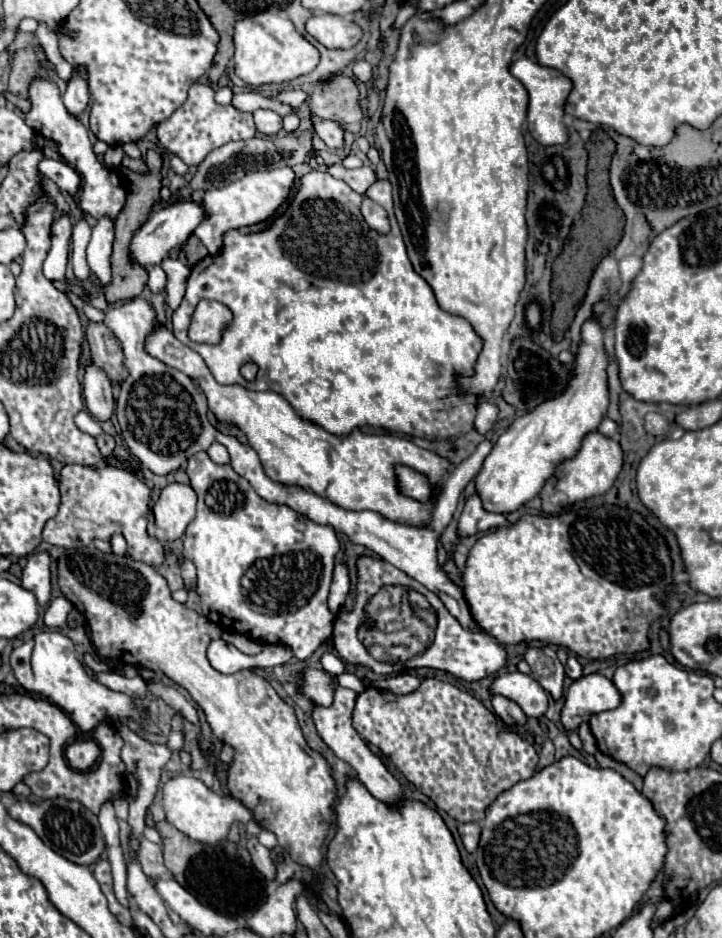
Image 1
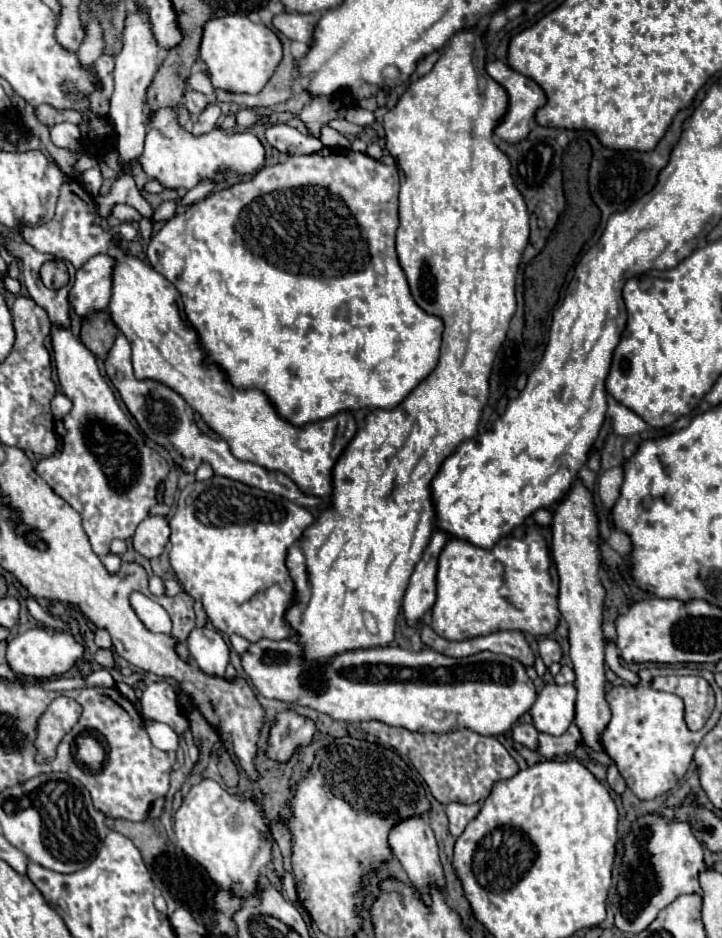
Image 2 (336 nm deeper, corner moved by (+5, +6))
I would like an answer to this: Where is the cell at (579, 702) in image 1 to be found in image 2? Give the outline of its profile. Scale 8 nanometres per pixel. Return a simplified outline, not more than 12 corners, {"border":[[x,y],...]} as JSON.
{"border":[[547,684],[535,728],[561,736],[575,720],[575,684]]}

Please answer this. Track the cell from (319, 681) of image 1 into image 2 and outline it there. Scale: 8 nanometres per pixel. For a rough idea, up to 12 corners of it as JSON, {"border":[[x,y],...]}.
{"border":[[397,646],[241,656],[261,696],[341,722],[499,736],[537,692],[515,658]]}

